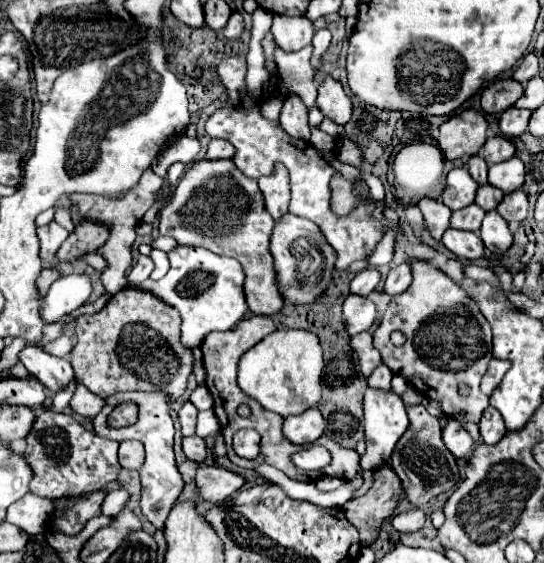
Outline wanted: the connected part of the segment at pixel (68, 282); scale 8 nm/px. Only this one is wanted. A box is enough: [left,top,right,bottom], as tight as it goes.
[41,274,91,322]

